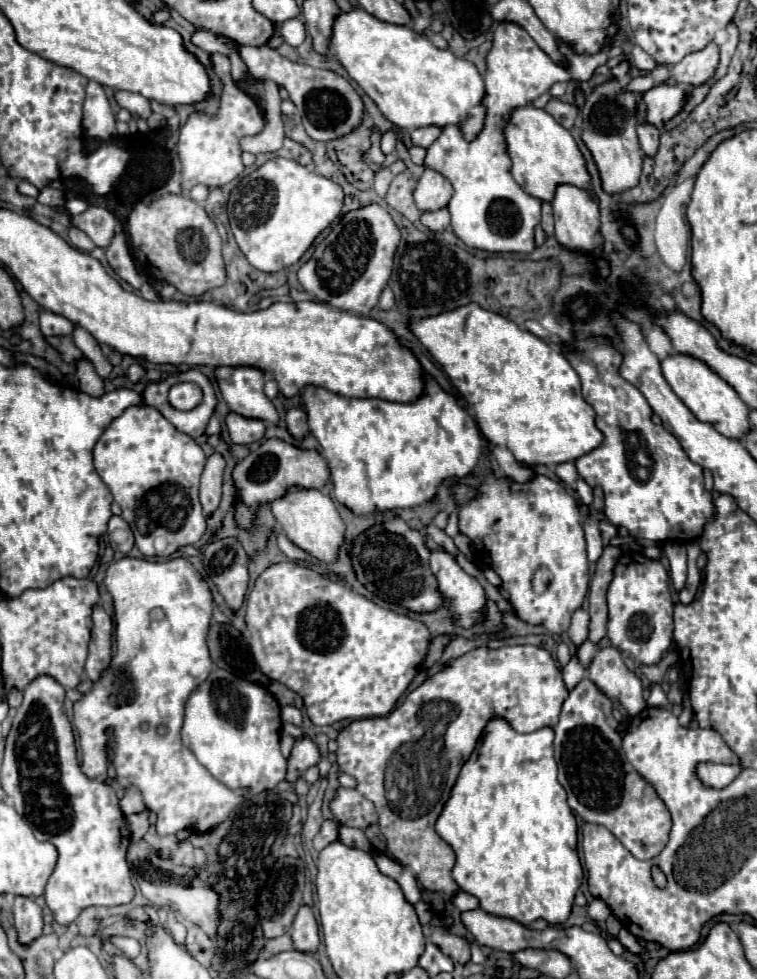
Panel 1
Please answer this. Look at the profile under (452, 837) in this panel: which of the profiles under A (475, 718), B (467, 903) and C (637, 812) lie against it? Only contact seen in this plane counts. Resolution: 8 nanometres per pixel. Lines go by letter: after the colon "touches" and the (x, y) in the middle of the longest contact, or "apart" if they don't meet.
A: touches (457, 780)
B: touches (471, 894)
C: touches (555, 762)

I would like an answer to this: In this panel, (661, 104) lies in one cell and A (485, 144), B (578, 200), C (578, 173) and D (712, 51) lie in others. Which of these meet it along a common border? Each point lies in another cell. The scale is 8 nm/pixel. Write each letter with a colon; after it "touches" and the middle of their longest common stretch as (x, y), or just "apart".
A: apart
B: apart
C: apart
D: touches (681, 84)

